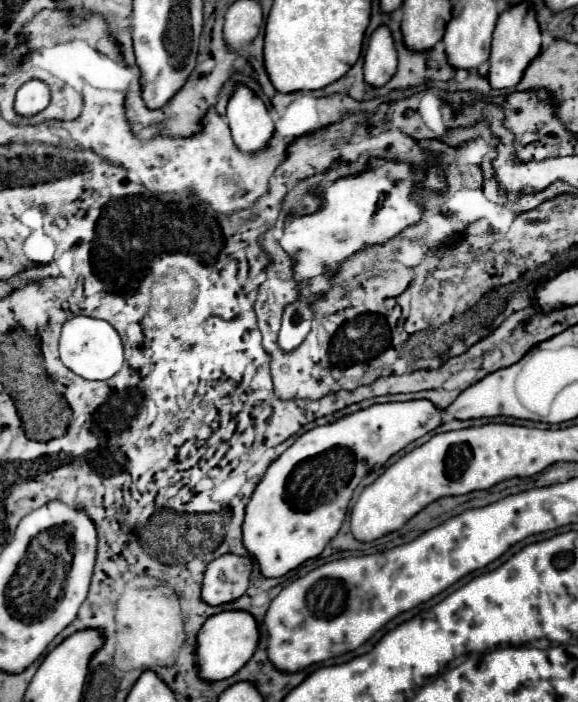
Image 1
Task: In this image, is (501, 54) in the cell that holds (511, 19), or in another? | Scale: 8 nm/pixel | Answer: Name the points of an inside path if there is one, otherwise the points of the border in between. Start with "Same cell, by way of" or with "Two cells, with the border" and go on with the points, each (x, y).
Same cell, by way of (510, 37)

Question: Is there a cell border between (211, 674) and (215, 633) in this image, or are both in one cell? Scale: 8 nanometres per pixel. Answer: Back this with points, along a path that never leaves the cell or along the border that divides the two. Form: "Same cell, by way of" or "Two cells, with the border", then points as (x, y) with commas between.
Same cell, by way of (215, 654)

